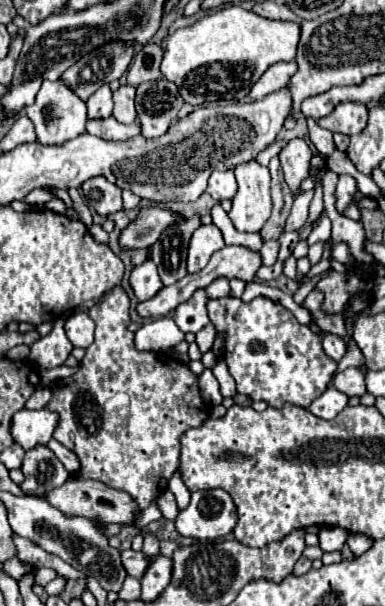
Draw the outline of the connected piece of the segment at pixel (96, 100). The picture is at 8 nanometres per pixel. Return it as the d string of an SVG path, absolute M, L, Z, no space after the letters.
M105 84L87 100L87 116L89 118L109 118L111 112L113 112L111 88L109 84Z

